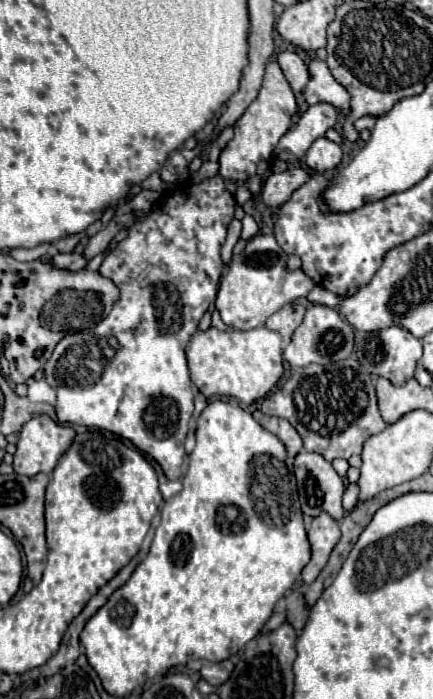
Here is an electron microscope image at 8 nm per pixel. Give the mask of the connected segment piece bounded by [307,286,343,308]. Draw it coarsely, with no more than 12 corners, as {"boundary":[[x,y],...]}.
{"boundary":[[321,286],[309,292],[307,300],[329,304],[331,308],[343,302],[341,296],[323,290]]}

